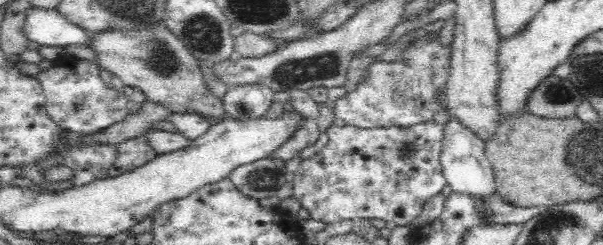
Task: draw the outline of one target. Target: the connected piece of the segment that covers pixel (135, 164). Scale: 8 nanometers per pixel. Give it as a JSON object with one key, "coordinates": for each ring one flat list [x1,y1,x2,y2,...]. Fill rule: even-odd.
{"coordinates":[[143,136,126,139,119,144,116,164,111,169,111,175,117,177,133,171,146,164,153,158,149,144,145,143]]}

